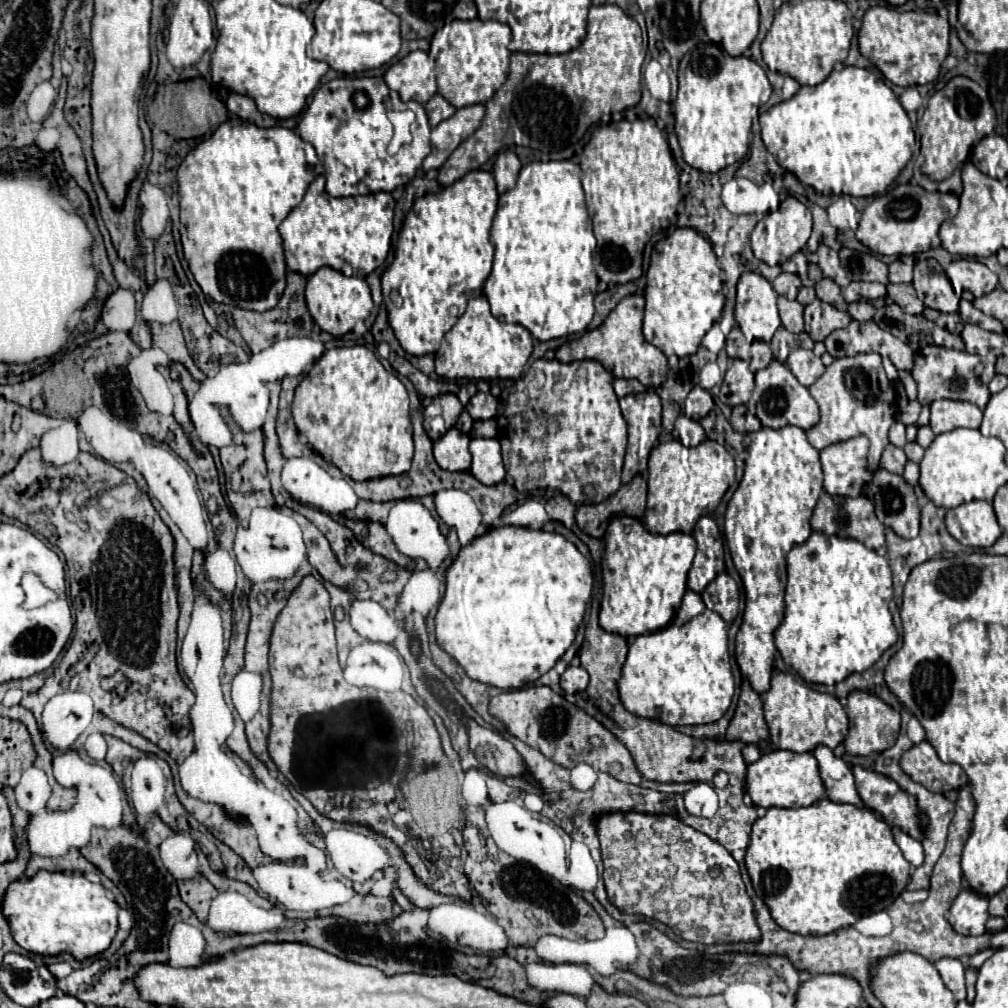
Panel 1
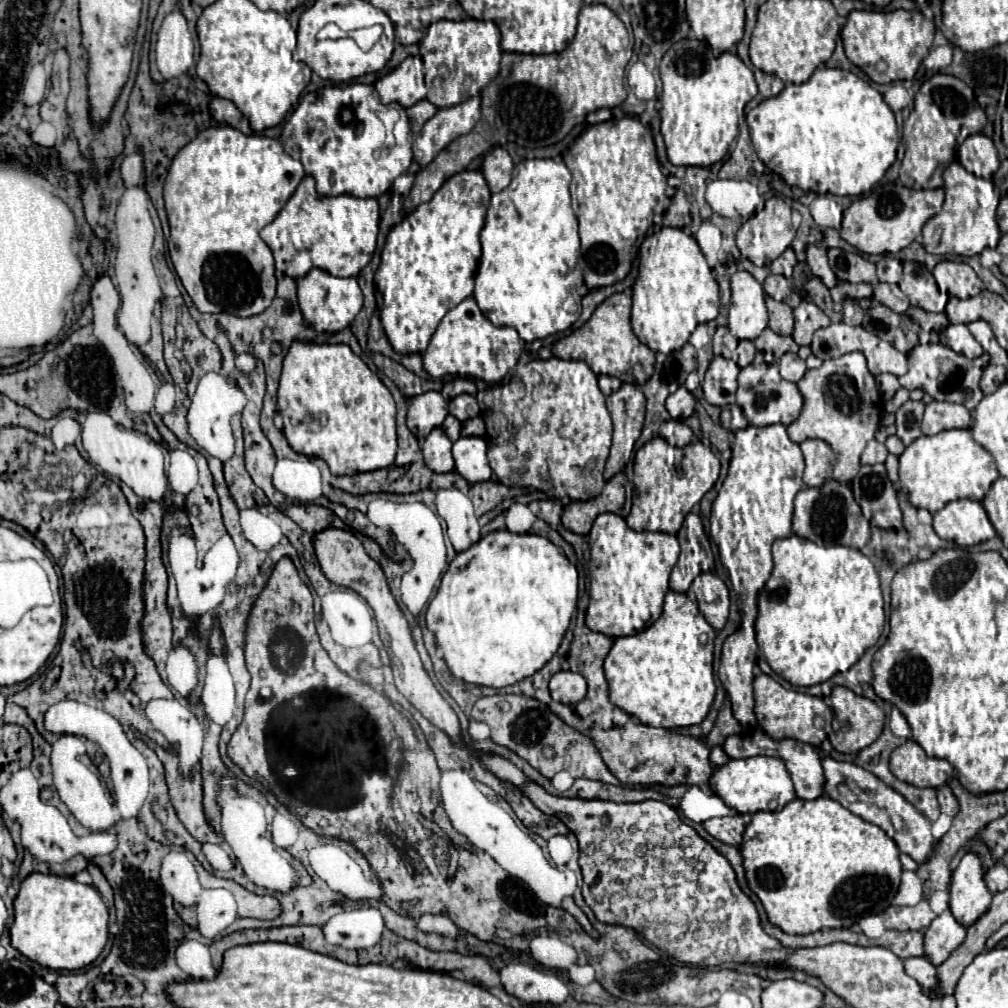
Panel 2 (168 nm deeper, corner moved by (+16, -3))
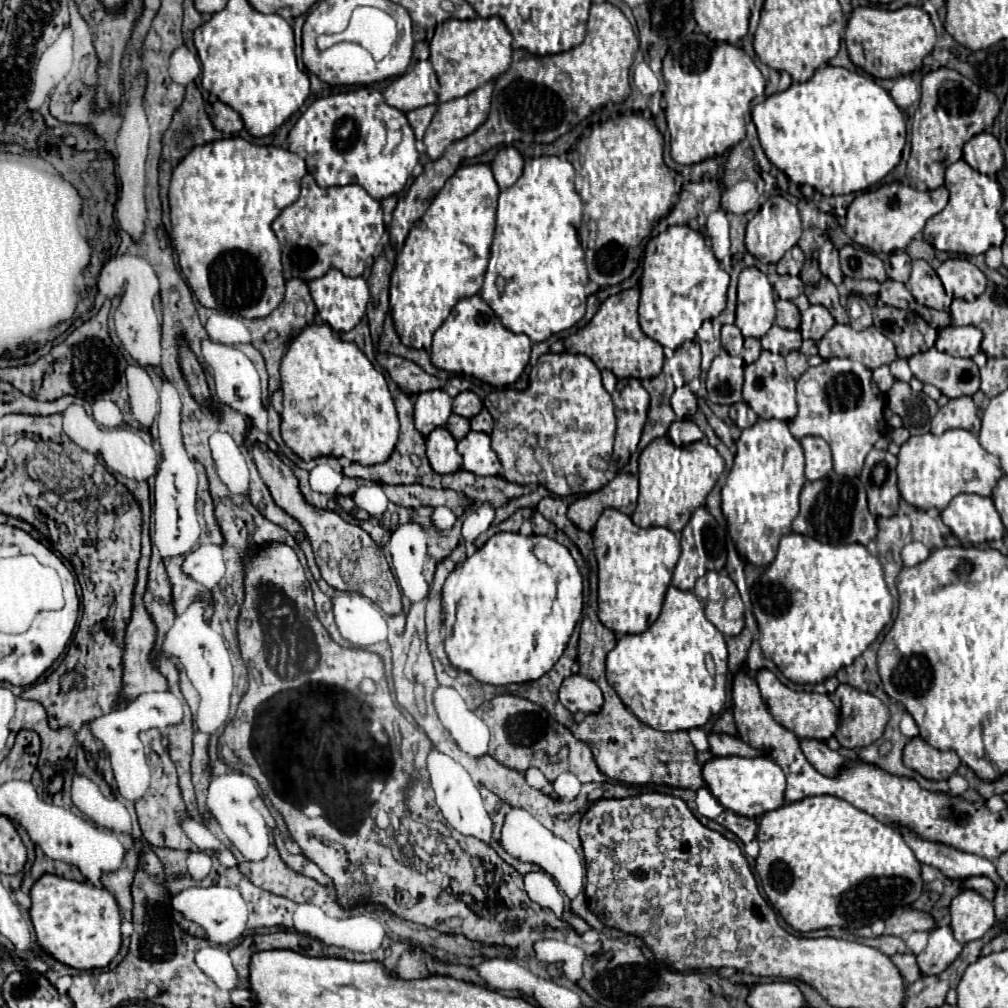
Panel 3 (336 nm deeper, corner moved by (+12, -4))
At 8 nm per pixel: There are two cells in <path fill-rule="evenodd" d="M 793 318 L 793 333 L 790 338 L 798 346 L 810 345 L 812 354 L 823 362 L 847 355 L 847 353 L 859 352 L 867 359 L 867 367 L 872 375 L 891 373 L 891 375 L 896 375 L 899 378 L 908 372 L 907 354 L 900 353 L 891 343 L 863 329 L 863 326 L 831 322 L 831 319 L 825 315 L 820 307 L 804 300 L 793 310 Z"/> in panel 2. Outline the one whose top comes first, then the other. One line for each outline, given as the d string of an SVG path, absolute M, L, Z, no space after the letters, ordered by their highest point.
M801 301L793 310L793 333L790 338L798 344L810 345L816 330L828 327L831 319L814 303Z
M831 322L828 327L815 331L810 347L812 348L812 354L823 362L847 355L847 353L862 353L867 359L867 367L870 373L875 376L891 373L891 375L896 375L899 378L908 372L907 354L900 353L891 343L863 329L863 326L847 325L844 322Z

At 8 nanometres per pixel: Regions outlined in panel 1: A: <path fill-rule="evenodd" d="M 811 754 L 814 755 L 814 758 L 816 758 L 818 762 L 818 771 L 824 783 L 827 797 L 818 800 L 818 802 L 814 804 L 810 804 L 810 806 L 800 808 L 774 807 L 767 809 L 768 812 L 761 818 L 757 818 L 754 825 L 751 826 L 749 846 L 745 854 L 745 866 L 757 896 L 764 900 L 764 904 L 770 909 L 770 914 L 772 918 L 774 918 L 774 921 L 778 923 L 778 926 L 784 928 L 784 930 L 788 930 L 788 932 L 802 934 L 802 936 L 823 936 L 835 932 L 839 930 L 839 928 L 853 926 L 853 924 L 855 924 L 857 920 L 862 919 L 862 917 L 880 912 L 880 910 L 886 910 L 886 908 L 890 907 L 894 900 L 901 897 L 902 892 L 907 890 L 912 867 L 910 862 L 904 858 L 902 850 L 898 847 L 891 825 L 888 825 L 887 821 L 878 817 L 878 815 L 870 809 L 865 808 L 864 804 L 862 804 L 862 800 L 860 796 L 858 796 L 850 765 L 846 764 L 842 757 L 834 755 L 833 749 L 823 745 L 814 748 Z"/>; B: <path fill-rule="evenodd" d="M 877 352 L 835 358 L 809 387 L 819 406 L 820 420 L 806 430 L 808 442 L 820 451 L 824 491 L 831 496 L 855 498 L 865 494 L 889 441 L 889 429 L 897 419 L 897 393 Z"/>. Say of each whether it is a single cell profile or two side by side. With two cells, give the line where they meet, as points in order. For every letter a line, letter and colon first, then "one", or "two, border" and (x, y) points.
A: two, border (826, 797), (839, 803), (853, 803), (863, 807)
B: two, border (819, 450), (835, 441), (861, 434), (869, 441), (868, 465), (872, 472)

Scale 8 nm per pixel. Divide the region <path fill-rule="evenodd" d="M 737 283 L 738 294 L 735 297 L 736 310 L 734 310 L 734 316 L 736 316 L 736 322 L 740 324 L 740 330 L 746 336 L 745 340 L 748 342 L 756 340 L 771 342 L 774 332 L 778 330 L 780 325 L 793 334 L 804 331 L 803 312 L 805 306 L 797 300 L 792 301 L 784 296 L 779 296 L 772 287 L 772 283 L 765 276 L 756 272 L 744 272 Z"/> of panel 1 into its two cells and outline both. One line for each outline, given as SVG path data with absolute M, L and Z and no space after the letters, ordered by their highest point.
M744 272L737 283L734 316L746 336L745 340L771 342L781 325L778 294L772 283L756 272Z
M778 295L777 308L781 318L781 325L784 326L784 329L793 332L793 334L804 331L804 305L797 300L788 300L788 298Z

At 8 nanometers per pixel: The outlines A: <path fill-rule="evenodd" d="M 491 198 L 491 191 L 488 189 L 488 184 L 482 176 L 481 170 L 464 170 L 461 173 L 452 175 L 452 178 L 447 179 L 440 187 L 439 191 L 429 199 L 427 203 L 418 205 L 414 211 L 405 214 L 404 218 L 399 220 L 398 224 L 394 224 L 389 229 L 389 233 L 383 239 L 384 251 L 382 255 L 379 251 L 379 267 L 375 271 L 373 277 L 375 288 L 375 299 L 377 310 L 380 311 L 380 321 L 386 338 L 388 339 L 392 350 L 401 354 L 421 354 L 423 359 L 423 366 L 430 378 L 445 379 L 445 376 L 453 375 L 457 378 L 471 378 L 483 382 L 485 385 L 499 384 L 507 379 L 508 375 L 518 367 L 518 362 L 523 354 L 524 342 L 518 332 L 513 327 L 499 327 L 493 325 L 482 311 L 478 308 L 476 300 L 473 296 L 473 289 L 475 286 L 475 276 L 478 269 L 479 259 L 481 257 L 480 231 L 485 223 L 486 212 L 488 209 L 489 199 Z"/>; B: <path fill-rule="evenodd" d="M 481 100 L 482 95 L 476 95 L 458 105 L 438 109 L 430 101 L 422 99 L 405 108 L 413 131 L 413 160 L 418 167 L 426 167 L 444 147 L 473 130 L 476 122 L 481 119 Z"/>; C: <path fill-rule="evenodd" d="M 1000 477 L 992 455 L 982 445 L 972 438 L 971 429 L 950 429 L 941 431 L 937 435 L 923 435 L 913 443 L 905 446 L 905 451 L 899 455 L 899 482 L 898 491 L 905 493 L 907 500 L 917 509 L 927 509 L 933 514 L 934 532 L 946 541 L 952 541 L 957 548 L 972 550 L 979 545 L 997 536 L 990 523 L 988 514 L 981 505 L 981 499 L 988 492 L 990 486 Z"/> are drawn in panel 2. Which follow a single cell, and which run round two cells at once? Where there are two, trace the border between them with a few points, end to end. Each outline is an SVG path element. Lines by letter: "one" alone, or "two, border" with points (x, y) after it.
A: two, border (472, 296), (466, 296), (439, 321), (429, 339), (427, 347), (420, 353)
B: two, border (438, 109), (425, 123), (413, 134)
C: two, border (980, 501), (970, 498), (957, 498), (932, 513)

